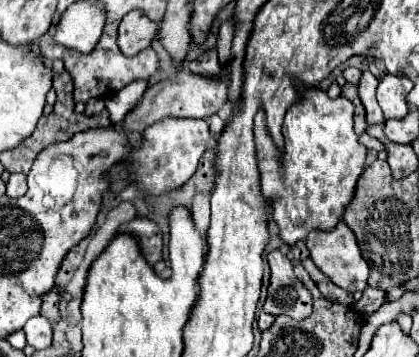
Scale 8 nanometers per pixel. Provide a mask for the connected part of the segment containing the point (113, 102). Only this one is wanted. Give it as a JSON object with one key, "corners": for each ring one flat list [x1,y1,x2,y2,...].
{"corners":[[140,79,133,81,124,89,120,89,112,97,108,97,106,99,106,109,112,115,112,123,120,123,124,119,124,115,140,101,147,88,148,81]]}

